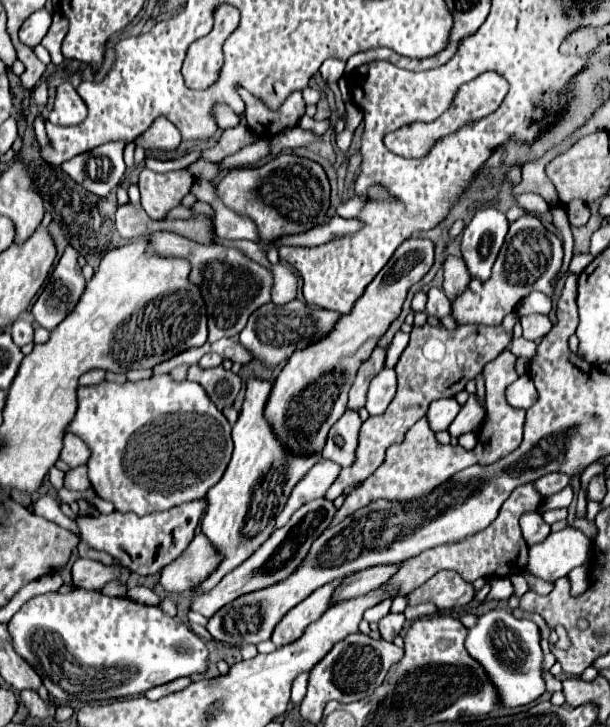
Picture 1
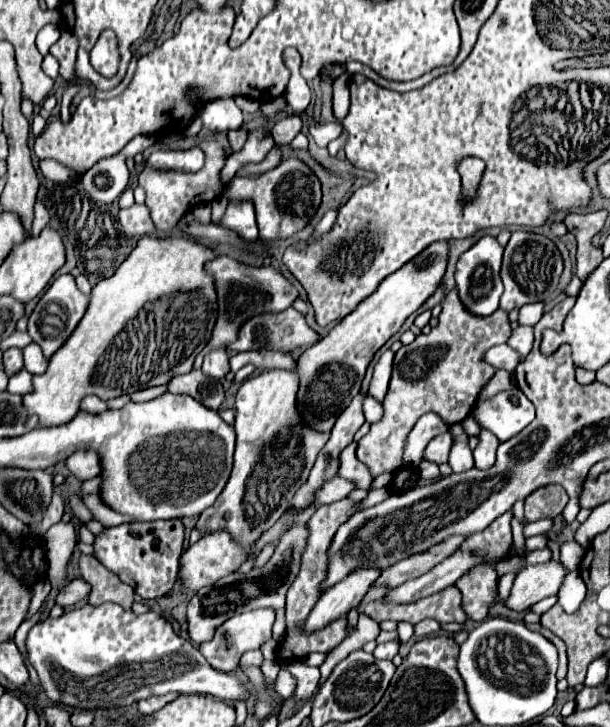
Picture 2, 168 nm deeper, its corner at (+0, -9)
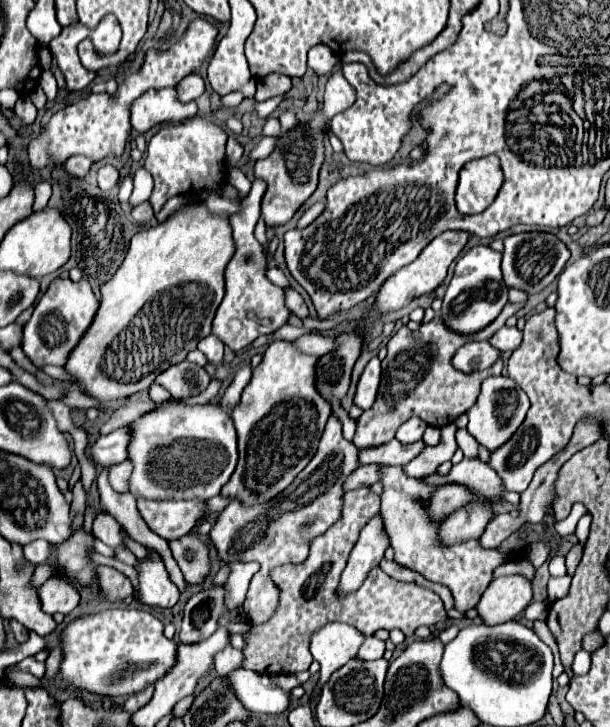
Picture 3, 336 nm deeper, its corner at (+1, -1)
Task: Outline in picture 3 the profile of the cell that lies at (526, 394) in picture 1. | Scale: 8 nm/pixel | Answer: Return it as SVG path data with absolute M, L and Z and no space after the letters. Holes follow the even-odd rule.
M509 376L487 378L485 384L481 386L481 394L479 394L475 406L467 412L467 416L469 416L467 430L475 436L475 440L479 444L483 444L491 452L493 448L499 448L501 444L505 444L505 440L509 440L509 436L513 436L513 432L525 420L527 410L529 410L527 394Z

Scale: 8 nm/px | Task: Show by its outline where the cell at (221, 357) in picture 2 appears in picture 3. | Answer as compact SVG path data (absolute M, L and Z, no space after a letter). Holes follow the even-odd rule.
M213 334L207 336L205 340L201 340L199 350L201 350L201 352L207 356L207 360L213 362L213 364L219 364L219 362L223 360L223 344L221 344L221 340L217 340Z

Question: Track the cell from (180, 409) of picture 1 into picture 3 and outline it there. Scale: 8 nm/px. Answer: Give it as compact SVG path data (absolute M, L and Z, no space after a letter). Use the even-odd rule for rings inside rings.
M167 400L161 402L159 406L155 406L153 410L141 414L137 420L133 420L129 424L129 446L127 446L127 454L129 454L129 462L133 464L133 474L129 478L129 492L135 498L147 498L147 500L191 500L191 498L199 498L199 500L209 500L211 496L217 496L221 492L221 488L227 484L229 476L235 470L237 464L237 434L235 434L235 426L233 426L233 418L229 412L225 412L219 404L183 404L179 400Z

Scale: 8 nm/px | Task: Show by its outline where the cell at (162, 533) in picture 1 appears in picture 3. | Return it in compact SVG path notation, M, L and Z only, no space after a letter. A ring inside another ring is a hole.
M147 548L147 556L135 564L139 580L139 600L147 606L171 608L179 600L179 590L171 582L161 554Z

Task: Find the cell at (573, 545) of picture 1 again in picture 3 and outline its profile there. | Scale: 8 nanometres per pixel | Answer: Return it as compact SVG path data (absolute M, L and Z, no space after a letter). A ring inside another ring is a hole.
M521 574L493 580L483 592L477 610L485 624L503 624L521 614L533 598L533 582Z

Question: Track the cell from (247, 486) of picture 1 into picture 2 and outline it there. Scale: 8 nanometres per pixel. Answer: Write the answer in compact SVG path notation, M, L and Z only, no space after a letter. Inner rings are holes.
M262 370L242 382L236 396L234 468L224 492L210 508L206 508L200 514L196 526L202 532L228 530L234 536L234 540L248 546L254 544L266 530L270 530L274 522L288 510L292 496L302 486L302 482L308 480L314 460L328 440L326 432L312 432L308 424L302 424L302 416L296 408L296 392L298 392L298 374L294 370Z

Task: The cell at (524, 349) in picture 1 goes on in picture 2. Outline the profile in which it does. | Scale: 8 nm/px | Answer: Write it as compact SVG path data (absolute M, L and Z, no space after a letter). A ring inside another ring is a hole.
M500 344L500 346L494 346L490 348L486 354L484 354L484 360L494 366L496 370L498 368L504 368L504 370L514 370L518 366L518 352L514 352L510 346L506 344Z

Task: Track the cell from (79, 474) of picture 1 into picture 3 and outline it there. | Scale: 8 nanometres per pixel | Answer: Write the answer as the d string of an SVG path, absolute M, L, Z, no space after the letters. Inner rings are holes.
M125 462L109 466L109 482L117 492L125 492L127 490L127 478L131 476L131 466Z

